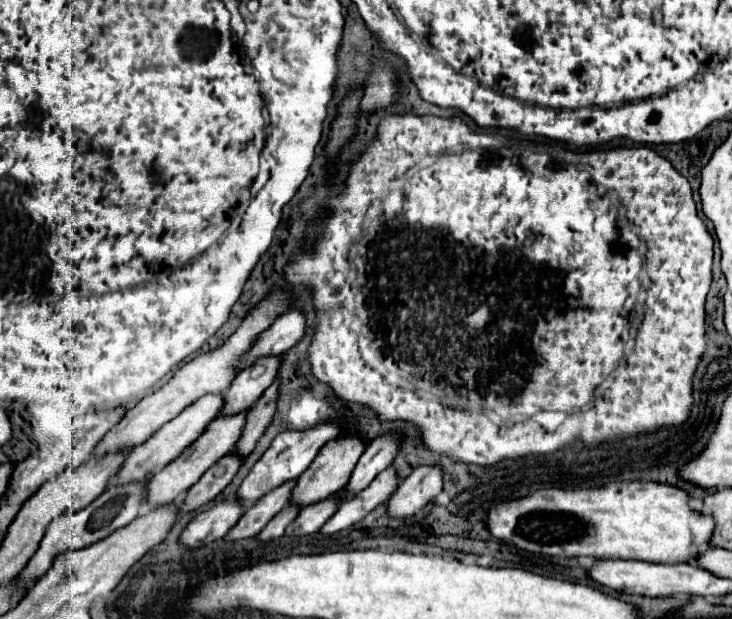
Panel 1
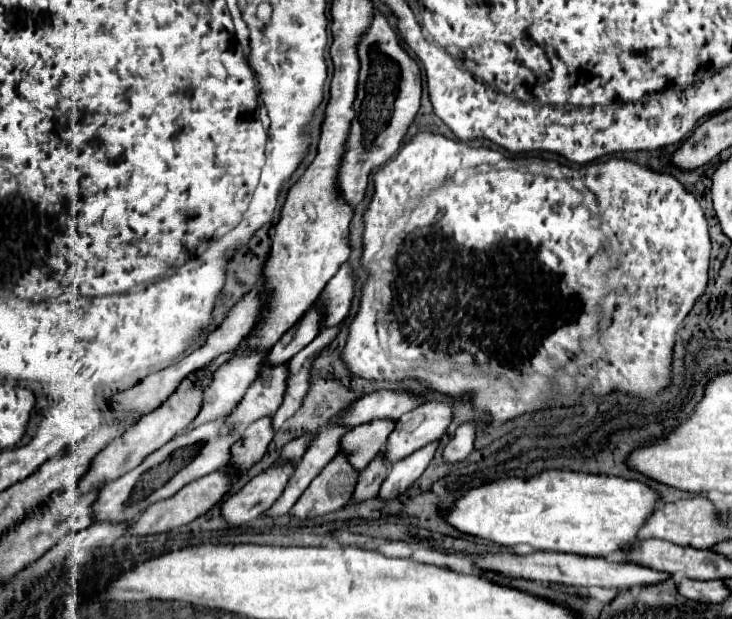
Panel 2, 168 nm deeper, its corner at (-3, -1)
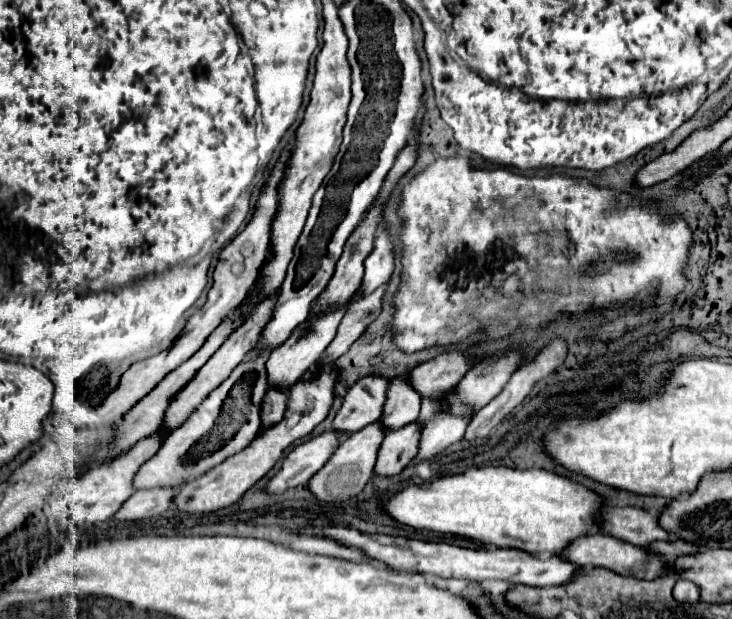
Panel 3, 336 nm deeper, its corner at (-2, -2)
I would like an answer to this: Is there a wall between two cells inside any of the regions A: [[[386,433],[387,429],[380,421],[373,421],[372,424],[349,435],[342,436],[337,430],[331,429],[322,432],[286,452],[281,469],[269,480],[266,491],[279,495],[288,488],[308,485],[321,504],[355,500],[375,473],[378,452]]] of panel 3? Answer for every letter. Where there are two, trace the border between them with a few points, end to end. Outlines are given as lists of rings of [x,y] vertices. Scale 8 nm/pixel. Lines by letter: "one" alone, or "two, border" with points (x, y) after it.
A: two, border (342, 436), (331, 457), (308, 481), (308, 484)

